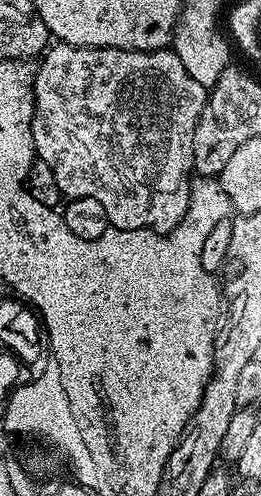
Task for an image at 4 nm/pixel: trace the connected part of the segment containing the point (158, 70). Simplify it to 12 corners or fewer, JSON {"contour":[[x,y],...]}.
{"contour":[[55,43],[33,147],[64,198],[166,234],[208,90],[170,48]]}

